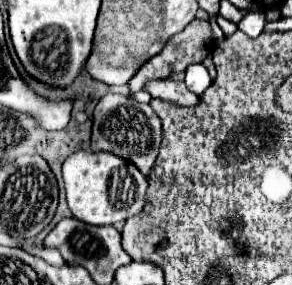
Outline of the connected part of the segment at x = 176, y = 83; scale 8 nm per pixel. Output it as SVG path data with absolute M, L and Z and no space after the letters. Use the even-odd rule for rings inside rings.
M172 78L152 80L144 86L144 90L150 92L152 98L174 102L178 106L198 106L200 104L200 96L192 94L182 80L172 80Z

